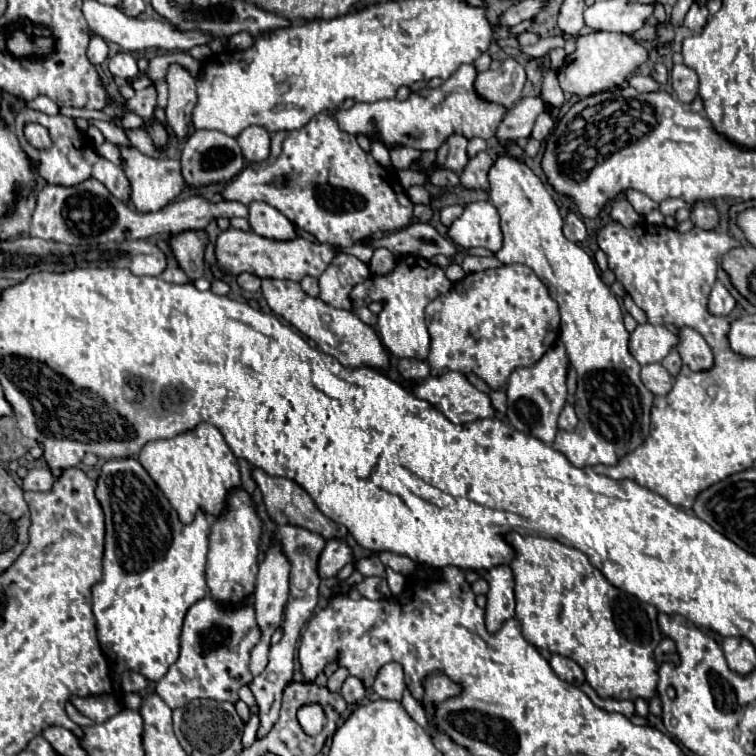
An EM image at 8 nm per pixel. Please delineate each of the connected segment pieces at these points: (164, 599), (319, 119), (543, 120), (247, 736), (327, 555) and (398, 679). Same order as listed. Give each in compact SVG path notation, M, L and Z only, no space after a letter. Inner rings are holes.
M137 458L107 460L101 468L95 496L103 506L107 526L103 580L93 586L93 614L97 618L99 644L109 660L117 688L121 674L127 670L143 674L149 682L159 682L169 666L179 658L179 636L187 610L209 594L205 584L209 538L207 516L199 512L191 524L181 524L177 512L169 506L167 498Z
M321 112L313 116L303 128L293 132L275 132L271 134L271 156L265 162L253 162L241 170L221 192L223 200L233 200L241 204L249 204L255 200L267 202L277 208L283 216L287 216L297 228L313 234L319 242L339 244L341 248L351 248L361 242L369 234L383 230L393 232L405 228L413 220L413 204L397 182L395 174L387 172L383 166L375 162L375 158L363 152L357 144L355 136L341 132L335 118Z
M543 112L543 114L539 114L539 116L537 116L537 122L535 122L535 128L533 128L531 136L533 136L535 140L543 142L543 140L545 140L545 138L551 134L553 126L555 126L553 118L551 118L547 112Z
M251 714L251 720L247 722L247 726L245 726L245 730L243 730L243 738L241 738L241 742L243 742L245 748L249 748L249 746L255 742L257 728L259 728L259 718L257 718L255 714Z
M329 540L319 558L319 576L333 578L349 562L353 562L353 550L343 540Z
M395 662L385 664L373 684L373 690L383 698L383 700L395 700L401 702L403 692L405 692L405 682L403 682L403 668Z

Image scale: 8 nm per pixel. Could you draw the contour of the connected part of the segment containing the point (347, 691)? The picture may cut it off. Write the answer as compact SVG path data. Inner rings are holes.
M347 676L347 680L343 682L343 688L341 688L341 696L345 698L347 704L357 706L365 698L363 682L359 678L355 678L355 676Z

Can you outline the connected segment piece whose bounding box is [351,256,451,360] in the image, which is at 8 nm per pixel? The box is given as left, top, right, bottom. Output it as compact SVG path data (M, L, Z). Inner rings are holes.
M405 256L397 260L397 266L391 274L372 275L365 282L359 284L353 292L353 304L355 308L369 304L369 295L372 301L375 299L385 302L383 310L378 314L377 328L383 346L395 356L395 358L417 358L427 360L429 354L429 332L425 324L425 306L435 300L441 294L447 294L451 290L451 282L445 276L445 270L431 264L425 258L413 258Z

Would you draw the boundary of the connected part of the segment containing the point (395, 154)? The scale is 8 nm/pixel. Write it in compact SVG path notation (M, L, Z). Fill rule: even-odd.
M403 146L403 148L393 148L391 150L391 162L393 162L395 170L407 170L409 164L417 158L419 158L419 152L413 150L413 148Z

